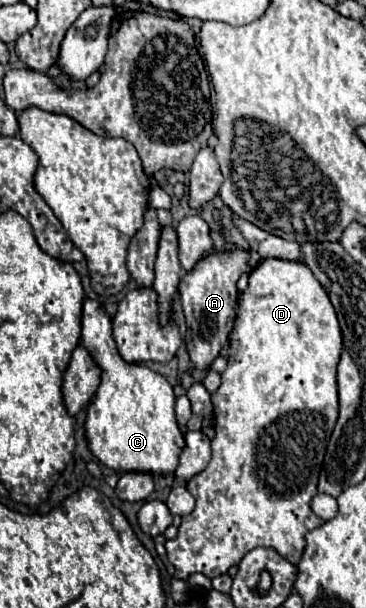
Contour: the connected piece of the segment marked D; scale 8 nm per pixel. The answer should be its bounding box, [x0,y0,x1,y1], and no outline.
[166,259,342,579]

